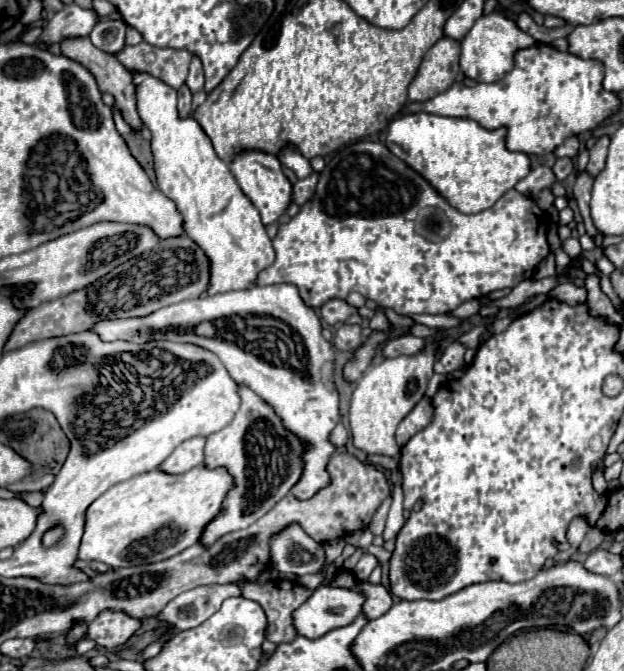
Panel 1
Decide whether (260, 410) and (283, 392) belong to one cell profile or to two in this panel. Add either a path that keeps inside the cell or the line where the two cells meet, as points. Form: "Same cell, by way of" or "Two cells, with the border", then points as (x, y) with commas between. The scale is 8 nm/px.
Two cells, with the border (247, 386), (273, 407), (275, 413), (279, 414), (283, 425), (286, 426)

